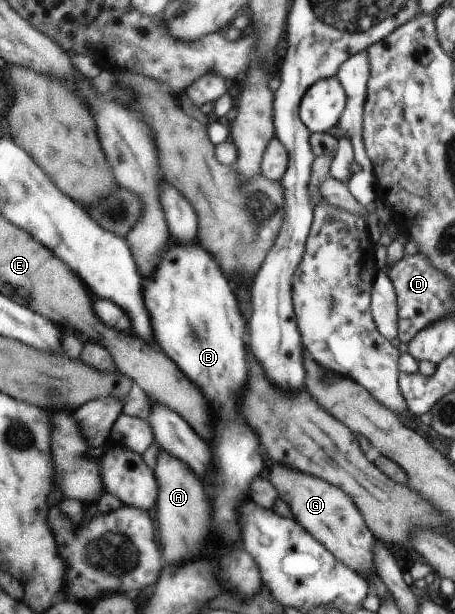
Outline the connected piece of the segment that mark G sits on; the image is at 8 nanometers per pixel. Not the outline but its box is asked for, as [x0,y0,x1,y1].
[270,465,374,576]

